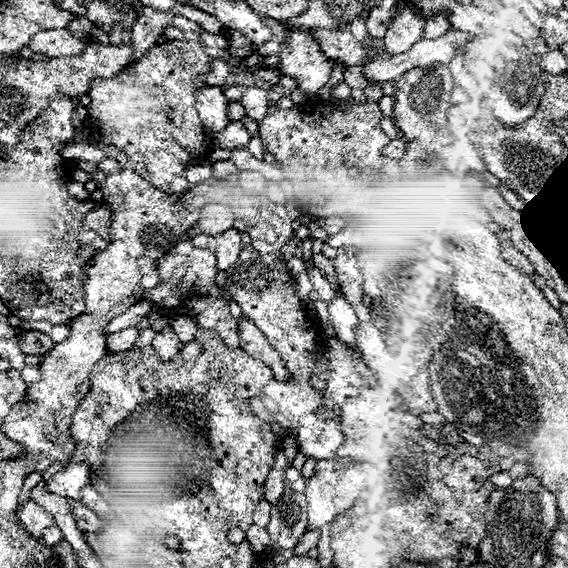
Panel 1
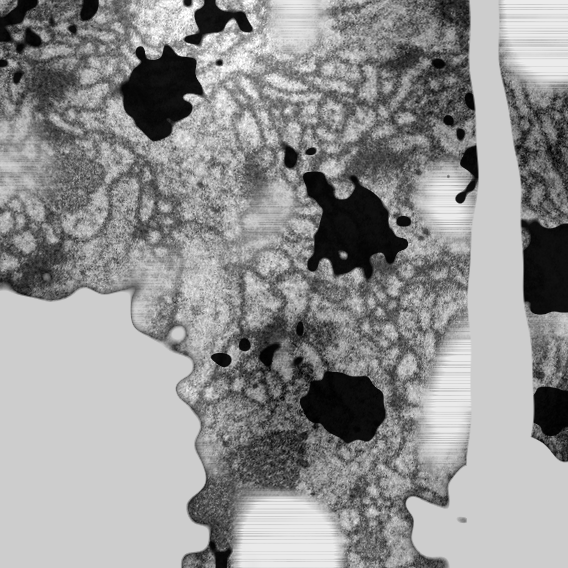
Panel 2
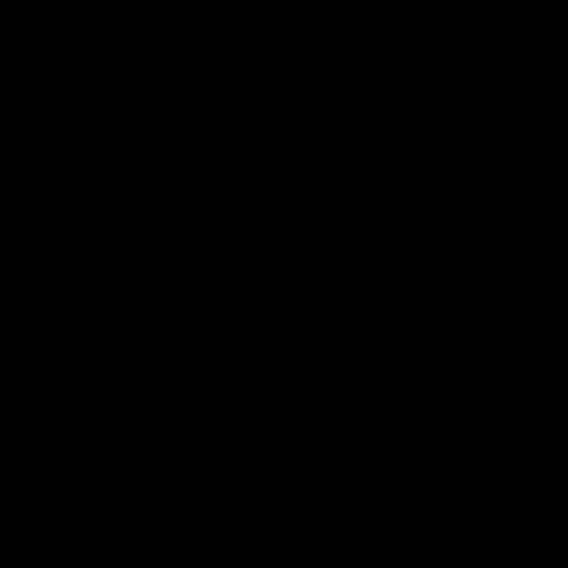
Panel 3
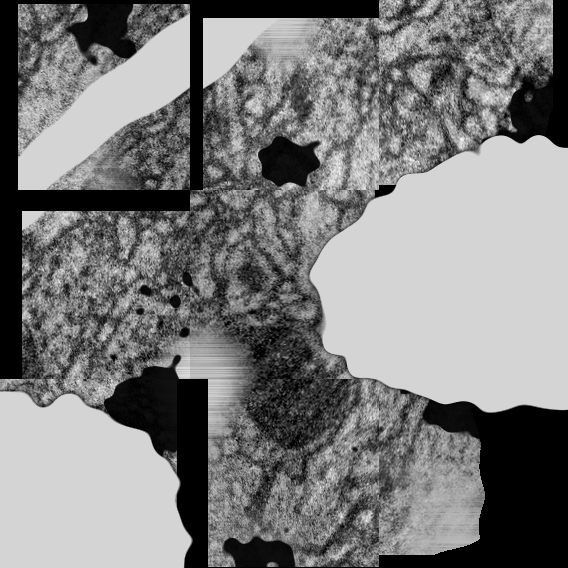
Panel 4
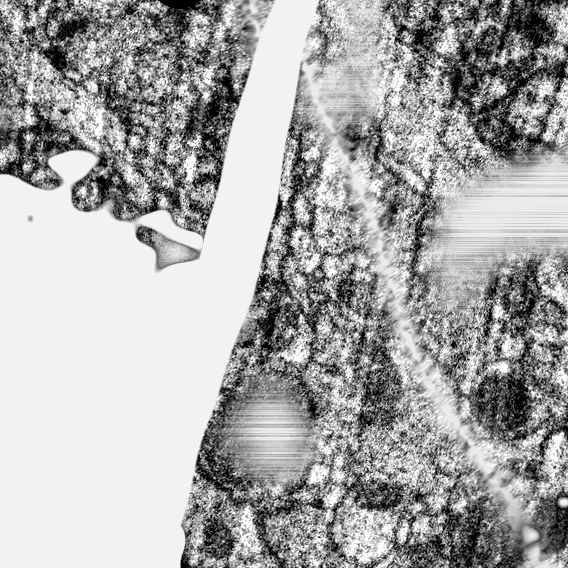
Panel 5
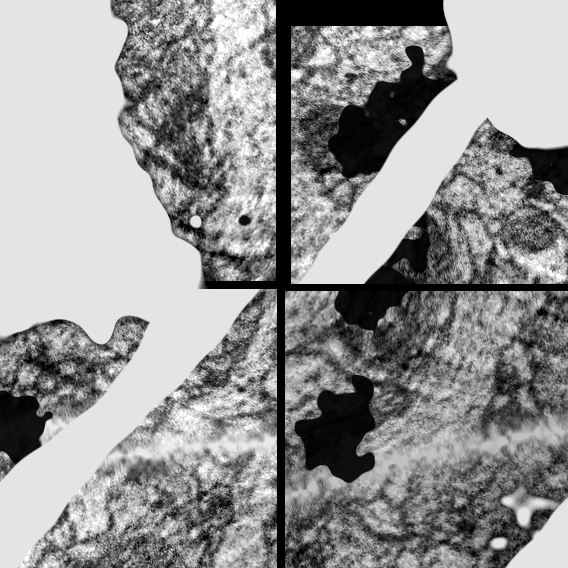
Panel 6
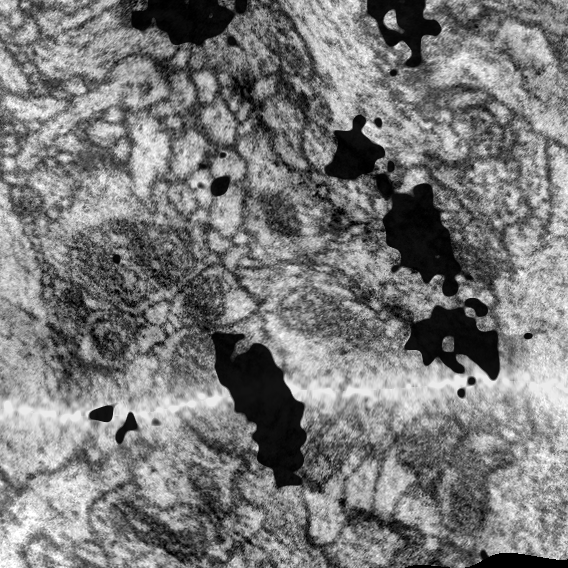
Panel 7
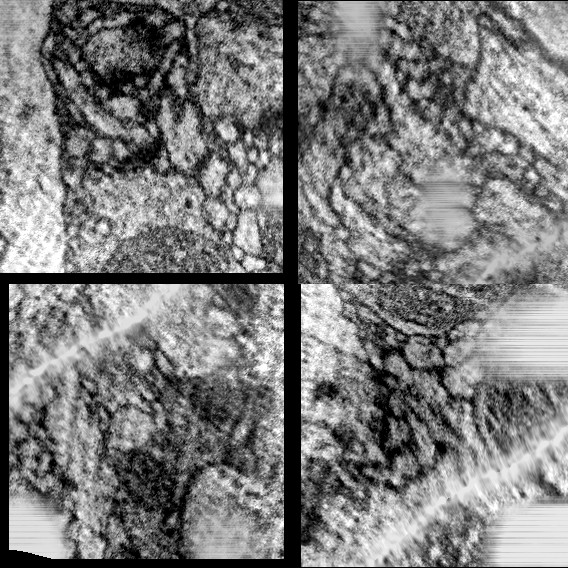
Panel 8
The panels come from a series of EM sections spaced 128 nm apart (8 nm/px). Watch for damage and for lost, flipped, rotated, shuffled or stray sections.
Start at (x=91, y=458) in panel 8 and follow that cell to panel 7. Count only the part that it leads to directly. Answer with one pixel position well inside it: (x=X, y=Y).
(x=359, y=491)

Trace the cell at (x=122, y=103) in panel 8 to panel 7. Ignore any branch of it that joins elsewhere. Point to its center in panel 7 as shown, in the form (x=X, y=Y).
(x=41, y=109)

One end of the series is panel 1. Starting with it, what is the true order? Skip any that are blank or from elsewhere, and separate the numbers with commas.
1, 2, 4, 5, 6, 7, 8

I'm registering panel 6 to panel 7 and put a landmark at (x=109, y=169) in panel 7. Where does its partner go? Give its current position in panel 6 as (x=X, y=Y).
(x=125, y=476)

